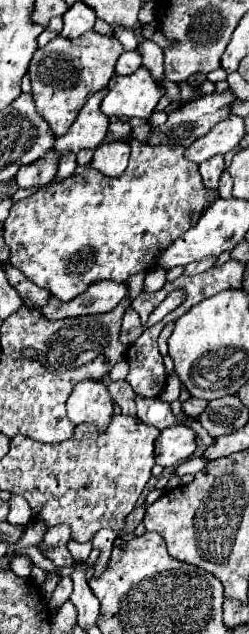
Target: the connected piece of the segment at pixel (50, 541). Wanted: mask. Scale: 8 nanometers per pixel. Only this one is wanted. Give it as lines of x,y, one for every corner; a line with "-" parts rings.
56,526
56,528
50,528
44,535
44,538
40,544
38,544
38,550
40,554
44,554
48,548
54,548
62,544
67,544
70,540
70,532
68,528
64,526

